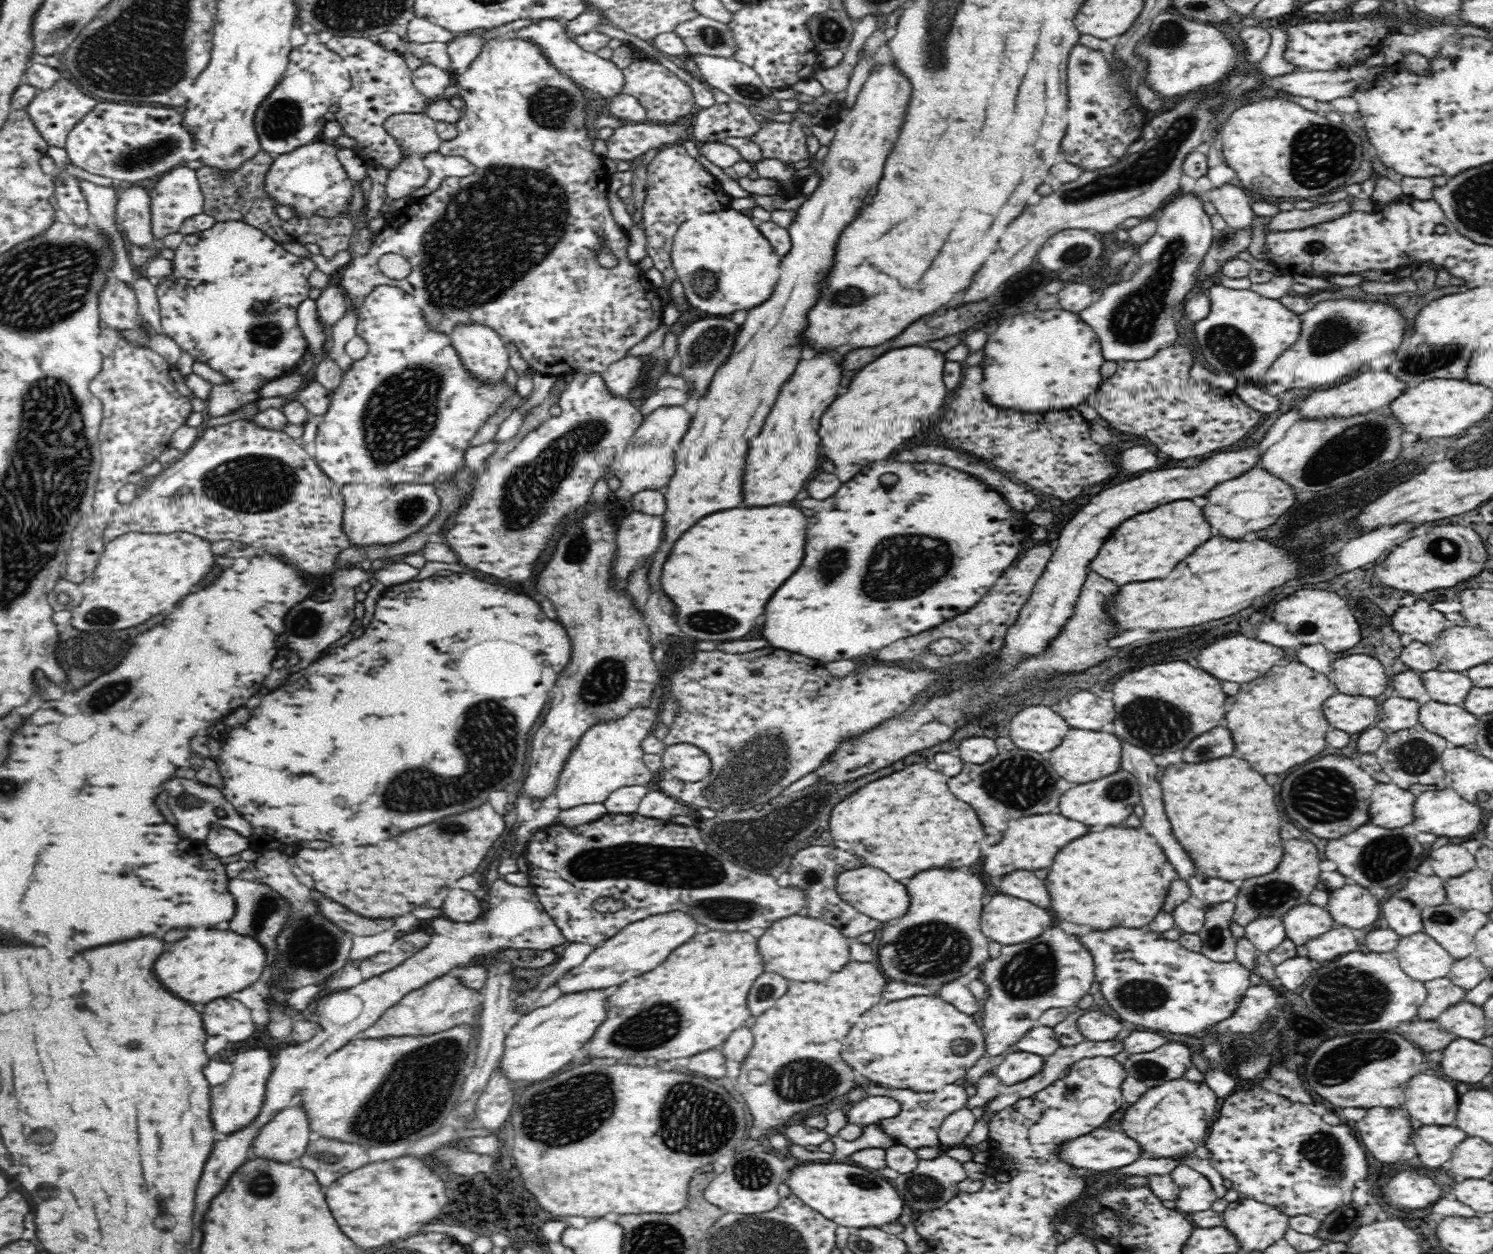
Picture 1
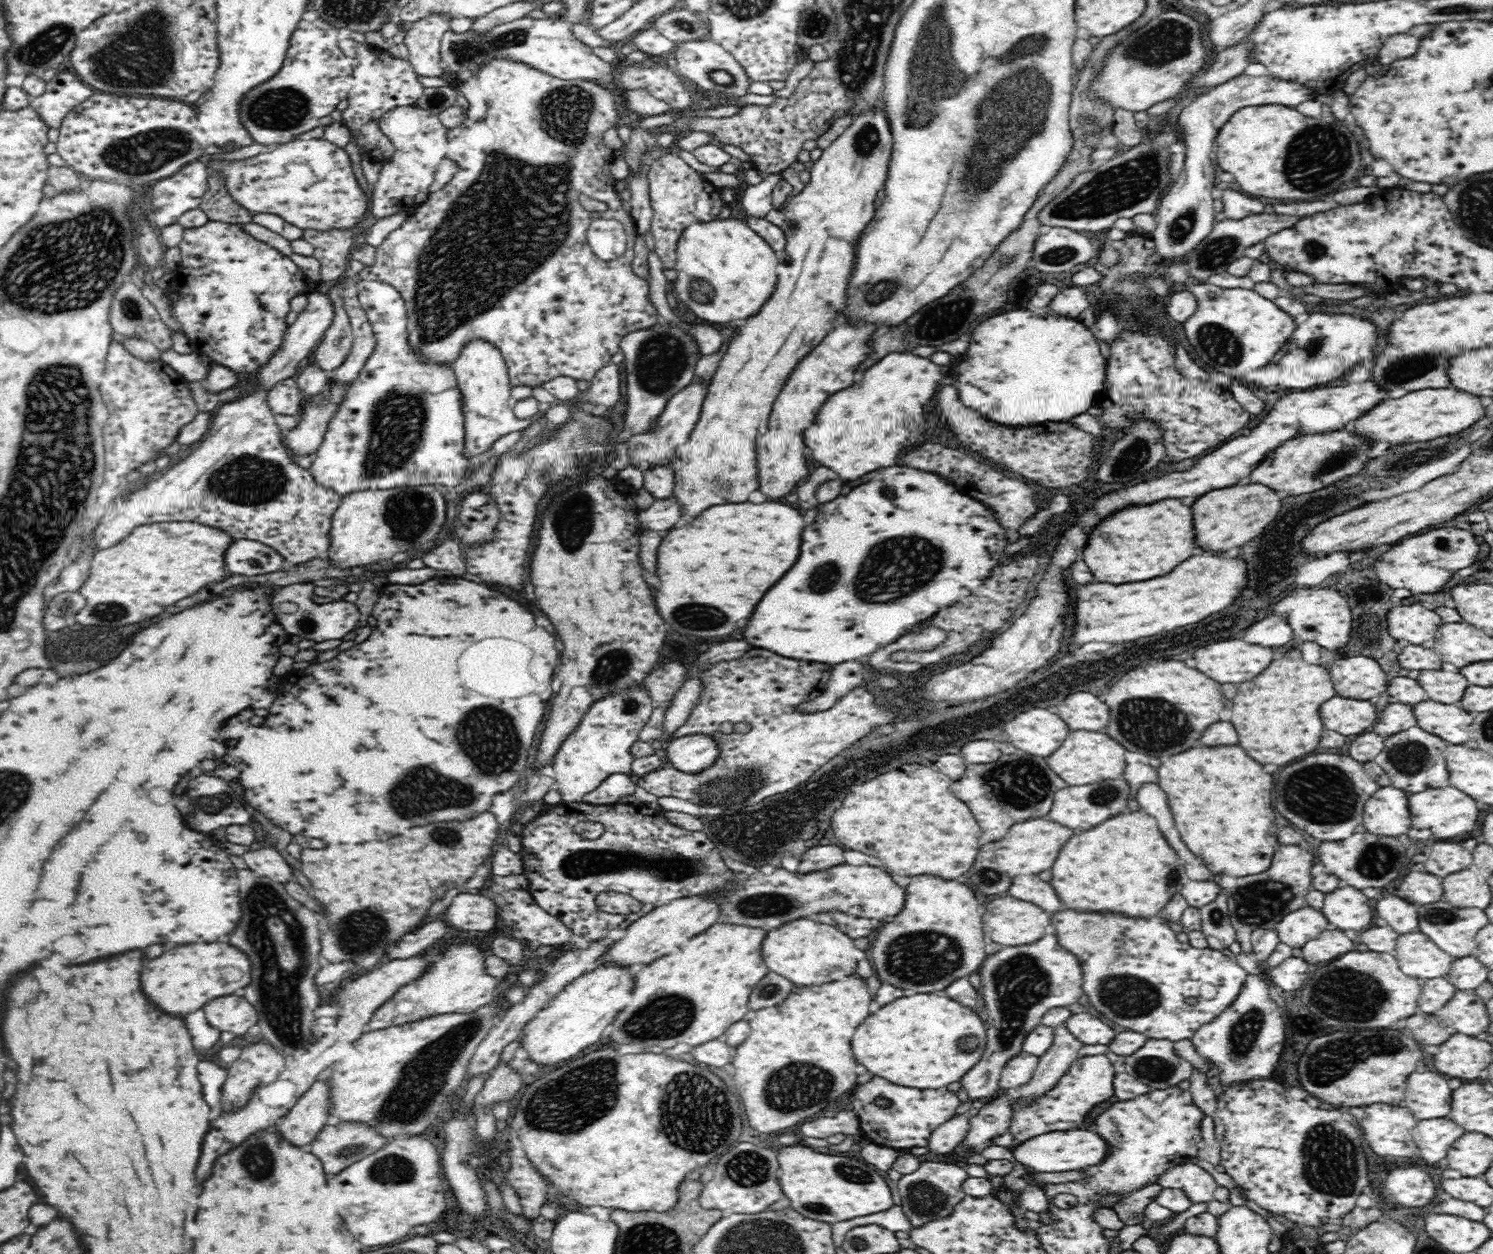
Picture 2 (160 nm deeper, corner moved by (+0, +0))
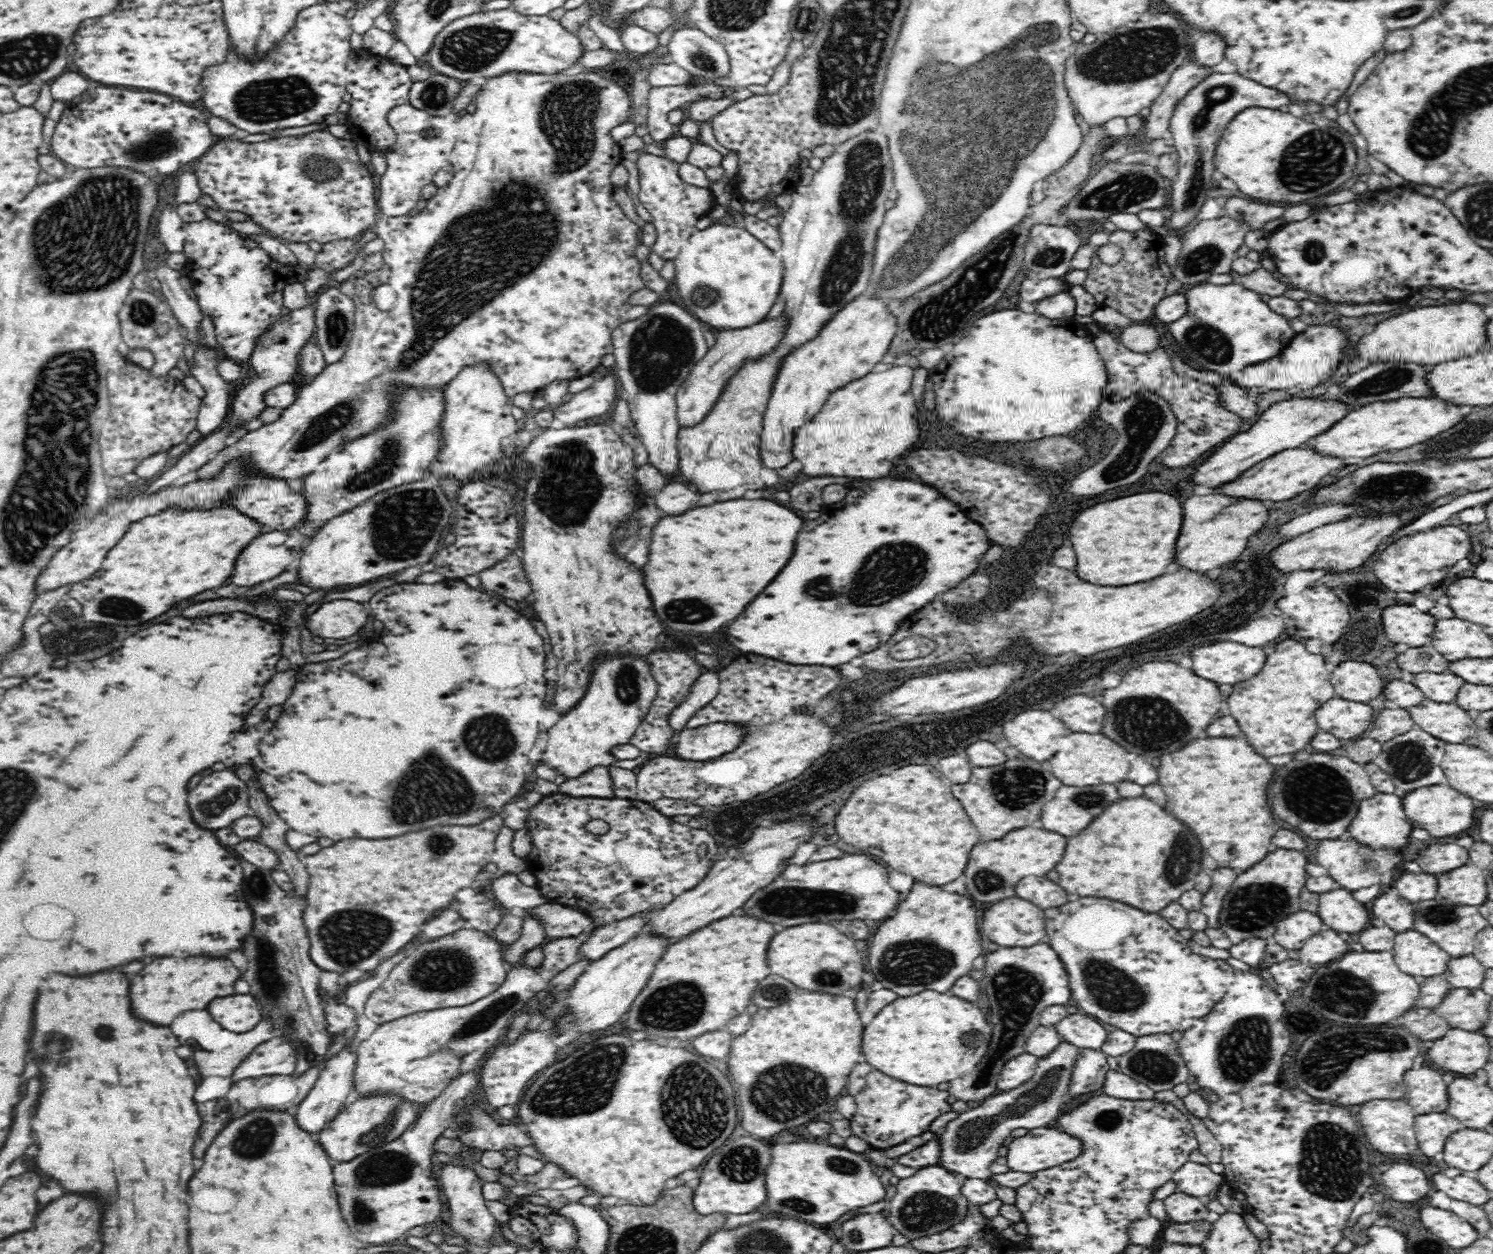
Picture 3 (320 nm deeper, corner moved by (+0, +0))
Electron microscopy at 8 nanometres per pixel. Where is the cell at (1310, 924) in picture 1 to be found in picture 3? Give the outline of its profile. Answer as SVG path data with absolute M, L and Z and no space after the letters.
M1302 909L1290 914L1277 924L1271 941L1290 950L1302 948L1310 937L1328 930L1316 914Z

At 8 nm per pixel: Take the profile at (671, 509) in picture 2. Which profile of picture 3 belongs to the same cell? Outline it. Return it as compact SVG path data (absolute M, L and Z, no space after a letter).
M667 480L660 490L654 492L653 497L658 508L668 516L678 516L690 508L704 504L702 494L679 481Z

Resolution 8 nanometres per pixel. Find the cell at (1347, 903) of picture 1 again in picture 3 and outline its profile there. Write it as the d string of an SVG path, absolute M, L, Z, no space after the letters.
M1344 888L1318 894L1317 914L1336 932L1360 932L1368 928L1370 914L1364 904L1352 898L1352 892Z

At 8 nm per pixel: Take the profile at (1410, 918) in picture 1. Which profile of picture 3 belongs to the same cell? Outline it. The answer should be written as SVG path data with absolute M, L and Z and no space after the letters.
M1382 894L1372 902L1372 910L1378 918L1382 918L1394 932L1406 932L1412 930L1414 926L1415 908L1412 902L1392 896L1392 894Z

